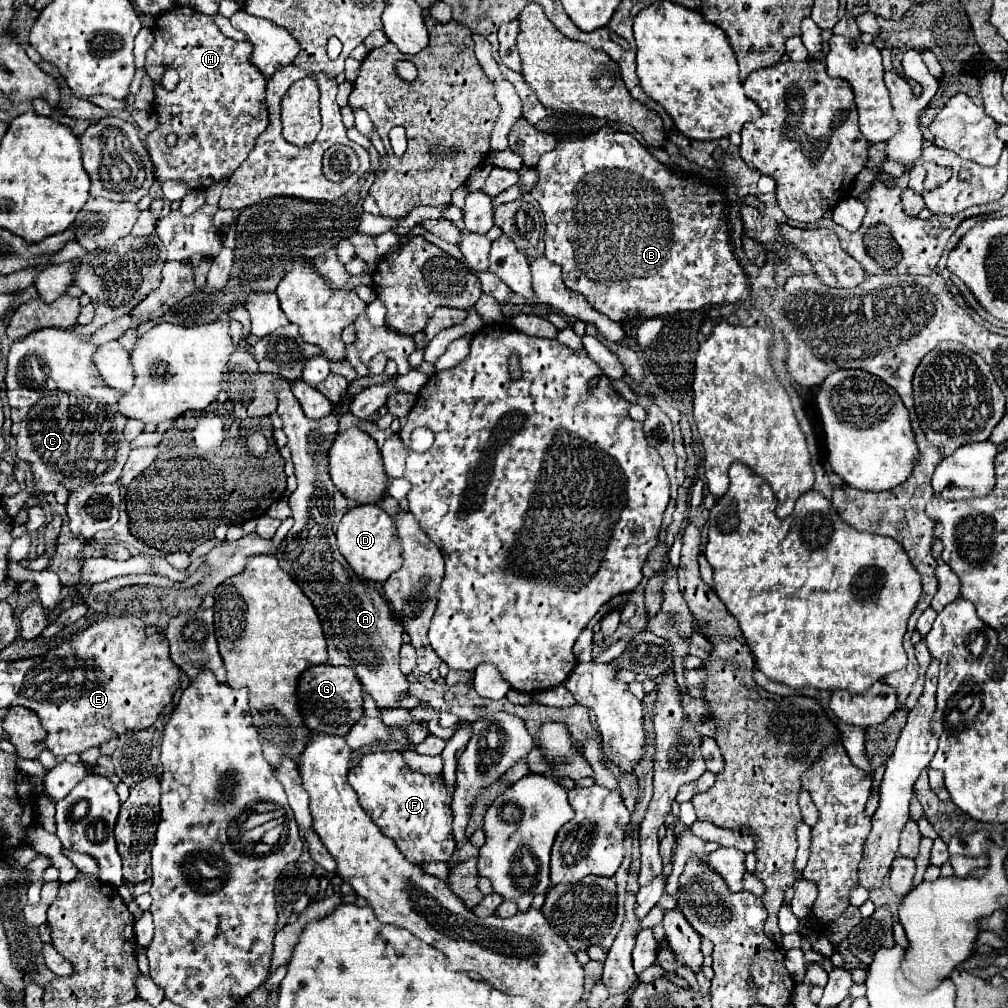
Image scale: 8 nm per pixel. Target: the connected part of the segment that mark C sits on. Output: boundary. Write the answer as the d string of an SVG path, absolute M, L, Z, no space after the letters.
M42 329L20 341L14 341L8 353L6 369L6 395L12 411L12 437L16 439L16 453L32 467L34 495L56 493L58 485L64 485L68 493L80 489L86 483L116 483L122 475L130 453L130 441L122 437L126 415L120 413L118 401L124 391L116 391L100 377L92 355L98 345L74 335L72 331Z

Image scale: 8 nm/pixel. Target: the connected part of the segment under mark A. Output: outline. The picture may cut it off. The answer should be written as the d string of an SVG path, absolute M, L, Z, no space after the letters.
M278 377L278 381L274 385L278 387L278 411L276 413L284 421L284 433L288 435L288 447L292 451L292 461L294 461L296 479L298 479L296 491L288 497L292 517L294 517L296 523L290 529L290 533L286 535L286 539L280 541L274 555L280 561L280 567L302 587L304 595L316 607L320 621L322 621L322 627L324 627L326 641L328 641L328 663L352 667L356 671L356 675L360 677L364 691L372 693L378 709L396 709L396 707L400 707L400 697L406 695L408 687L410 687L410 683L406 681L406 675L400 671L400 647L402 647L404 627L402 627L400 621L396 621L386 599L382 599L376 589L366 585L366 581L360 579L350 569L348 561L340 555L338 545L336 545L336 533L334 533L336 511L334 511L334 505L332 505L332 495L336 493L336 487L334 487L334 483L328 475L328 451L330 451L330 447L332 447L332 443L338 435L338 425L340 425L338 407L340 407L340 403L334 407L334 411L328 417L324 417L320 421L312 421L302 413L302 407L298 405L296 397L292 395L288 381Z

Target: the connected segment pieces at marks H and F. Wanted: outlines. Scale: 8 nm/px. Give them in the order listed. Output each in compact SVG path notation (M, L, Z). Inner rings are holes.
M180 5L172 7L168 13L160 15L154 25L154 43L146 53L146 71L154 85L154 109L160 119L160 127L148 133L146 147L150 151L152 163L156 167L156 179L162 181L186 181L190 189L204 191L210 185L226 179L234 173L244 157L256 145L260 133L268 127L268 105L266 105L266 77L250 61L252 45L248 41L234 41L220 33L212 17L198 13L194 7ZM168 69L176 69L180 83L174 91L162 87L162 75ZM174 133L178 143L174 147L166 145L166 135Z
M376 751L364 755L360 765L350 769L348 779L362 809L372 817L382 835L396 841L410 863L450 861L456 843L452 841L452 791L446 787L444 775L424 775L408 769L402 751Z

